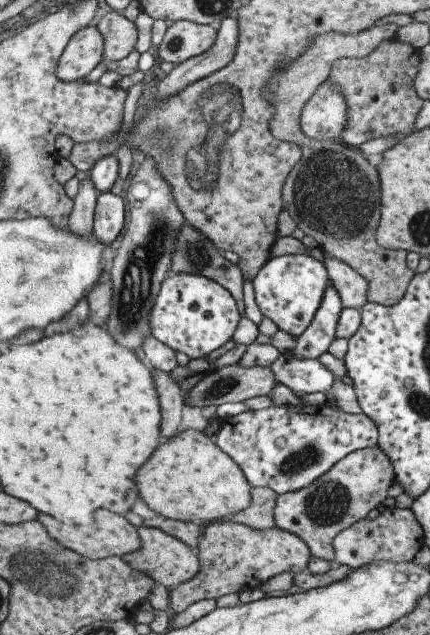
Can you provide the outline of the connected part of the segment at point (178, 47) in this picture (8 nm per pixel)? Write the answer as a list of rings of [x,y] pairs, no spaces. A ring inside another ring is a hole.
[[[188,20],[175,21],[165,29],[161,42],[152,49],[152,52],[162,61],[170,61],[177,66],[191,57],[204,53],[214,43],[216,32],[206,24],[197,24]]]

